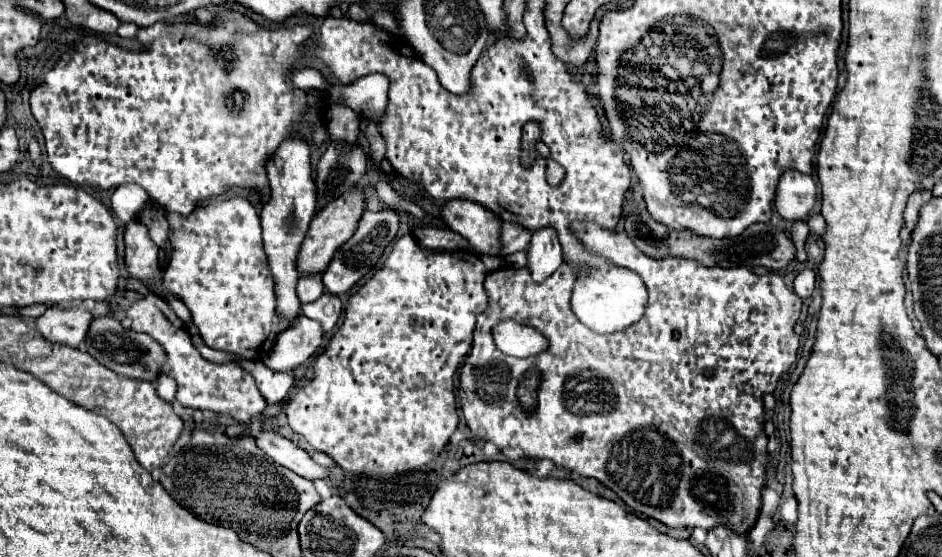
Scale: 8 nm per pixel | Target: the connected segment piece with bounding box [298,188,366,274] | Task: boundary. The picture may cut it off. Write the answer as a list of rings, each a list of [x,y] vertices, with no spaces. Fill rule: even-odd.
[[[352,188],[350,192],[344,192],[338,196],[338,200],[332,200],[326,208],[322,208],[310,224],[310,230],[306,234],[306,240],[302,242],[302,250],[298,254],[298,270],[302,274],[312,274],[312,272],[324,272],[330,260],[334,258],[334,252],[356,232],[358,220],[362,218],[362,212],[366,210],[366,194],[364,190]]]

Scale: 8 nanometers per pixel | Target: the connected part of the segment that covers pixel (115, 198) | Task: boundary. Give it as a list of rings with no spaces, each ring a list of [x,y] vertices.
[[[122,184],[112,194],[112,212],[120,222],[128,224],[136,218],[136,214],[140,212],[140,208],[144,208],[146,202],[148,194],[140,186]]]

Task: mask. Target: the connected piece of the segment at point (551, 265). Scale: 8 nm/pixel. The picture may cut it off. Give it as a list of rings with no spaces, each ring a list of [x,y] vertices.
[[[540,228],[532,234],[528,248],[528,268],[534,282],[542,282],[562,264],[562,246],[554,228]]]

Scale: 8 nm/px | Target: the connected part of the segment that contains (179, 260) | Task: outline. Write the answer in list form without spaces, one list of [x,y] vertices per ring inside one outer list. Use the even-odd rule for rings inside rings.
[[[230,198],[230,200],[206,200],[202,202],[190,216],[180,216],[170,212],[170,242],[174,246],[172,258],[164,268],[164,284],[166,288],[184,300],[184,304],[192,312],[192,320],[202,334],[206,346],[216,350],[226,350],[232,354],[240,354],[244,358],[258,358],[256,348],[264,344],[264,340],[272,334],[272,342],[276,334],[280,334],[288,322],[282,322],[276,316],[276,298],[274,298],[274,278],[270,274],[266,254],[262,250],[262,226],[256,208],[246,198]]]

